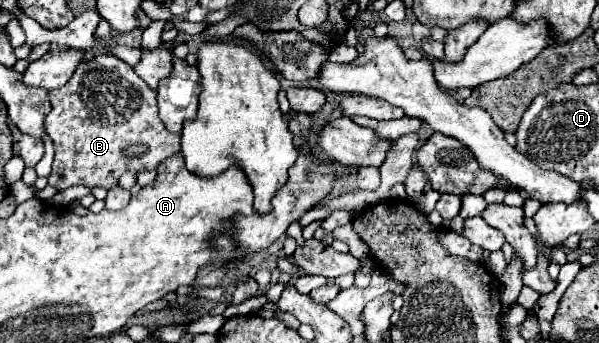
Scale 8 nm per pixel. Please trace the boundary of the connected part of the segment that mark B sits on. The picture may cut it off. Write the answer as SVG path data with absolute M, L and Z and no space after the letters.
M98 54L86 62L82 62L74 76L62 88L50 90L50 104L52 112L46 116L44 126L46 134L54 142L54 164L48 182L60 190L82 184L92 189L94 186L112 188L118 178L128 172L142 172L142 170L156 170L156 166L180 152L180 134L172 134L166 130L164 122L158 118L156 106L156 92L120 58L112 54Z

